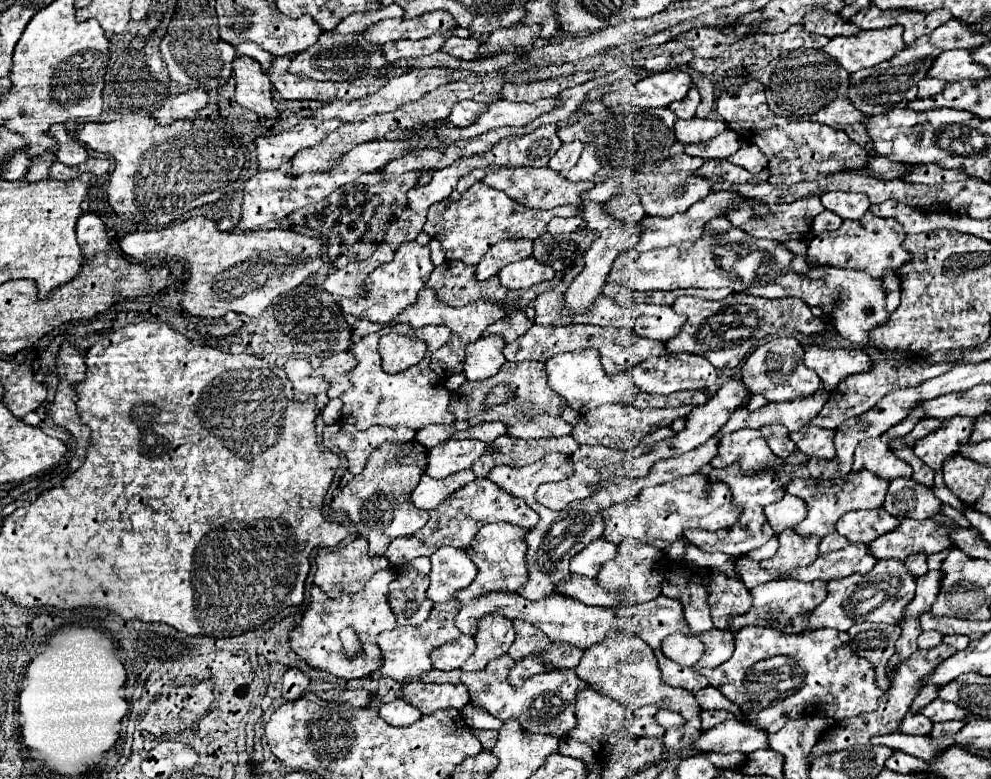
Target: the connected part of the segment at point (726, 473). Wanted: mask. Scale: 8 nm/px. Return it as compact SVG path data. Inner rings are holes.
M733 463L733 465L727 465L723 469L713 469L711 471L711 483L715 481L723 481L729 485L731 493L733 493L733 499L731 503L733 505L739 505L741 507L741 515L737 519L735 525L727 527L727 529L717 529L717 531L705 531L705 529L687 529L685 533L685 539L693 545L697 545L701 551L707 551L707 553L713 553L713 551L721 551L721 553L727 553L727 555L745 555L749 553L751 549L763 545L769 541L769 537L773 535L773 529L763 513L763 507L769 505L769 503L775 503L775 501L781 501L783 495L785 495L785 489L783 489L783 483L779 481L777 473L773 469L757 469L753 471L753 475L745 475L741 473L739 465Z

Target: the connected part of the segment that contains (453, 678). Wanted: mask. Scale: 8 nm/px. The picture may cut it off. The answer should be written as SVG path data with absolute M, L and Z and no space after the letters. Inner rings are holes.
M461 669L457 671L427 671L420 677L421 681L429 681L429 683L459 683L459 677L461 677Z

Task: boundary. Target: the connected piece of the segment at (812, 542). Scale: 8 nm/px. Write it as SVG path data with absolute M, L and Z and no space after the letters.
M793 529L779 533L779 551L773 559L763 561L761 565L769 573L789 573L795 567L811 565L817 559L821 537L801 537Z

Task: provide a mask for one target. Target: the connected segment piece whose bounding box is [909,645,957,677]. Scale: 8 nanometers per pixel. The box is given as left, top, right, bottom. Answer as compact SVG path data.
M941 645L941 647L935 647L935 649L929 649L929 651L923 651L923 649L919 649L919 651L915 651L915 655L909 659L909 663L911 665L915 665L917 669L915 669L915 675L923 675L923 677L929 677L935 669L937 669L937 665L941 663L941 661L945 661L945 659L949 659L951 655L955 655L957 651L953 649L953 647L949 647L949 645Z

